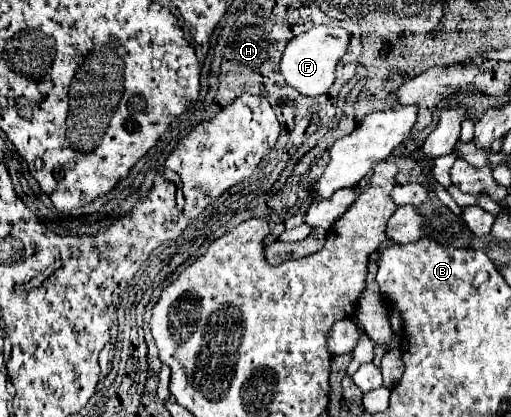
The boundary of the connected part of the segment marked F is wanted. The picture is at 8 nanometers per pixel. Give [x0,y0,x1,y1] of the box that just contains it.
[280,26,348,96]

